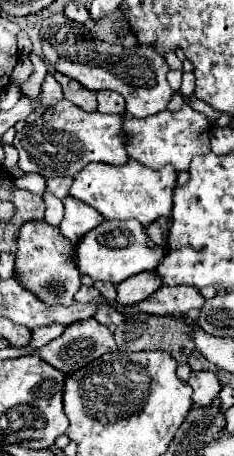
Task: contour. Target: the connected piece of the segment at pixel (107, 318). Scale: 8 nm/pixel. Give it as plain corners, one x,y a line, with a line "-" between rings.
107,302
107,304
99,304
99,312
95,312
95,316
93,316
97,322
101,322
101,324
105,324
105,326
119,326
123,320
125,320
125,316
121,314
121,312
115,312
115,308
111,308
111,302

